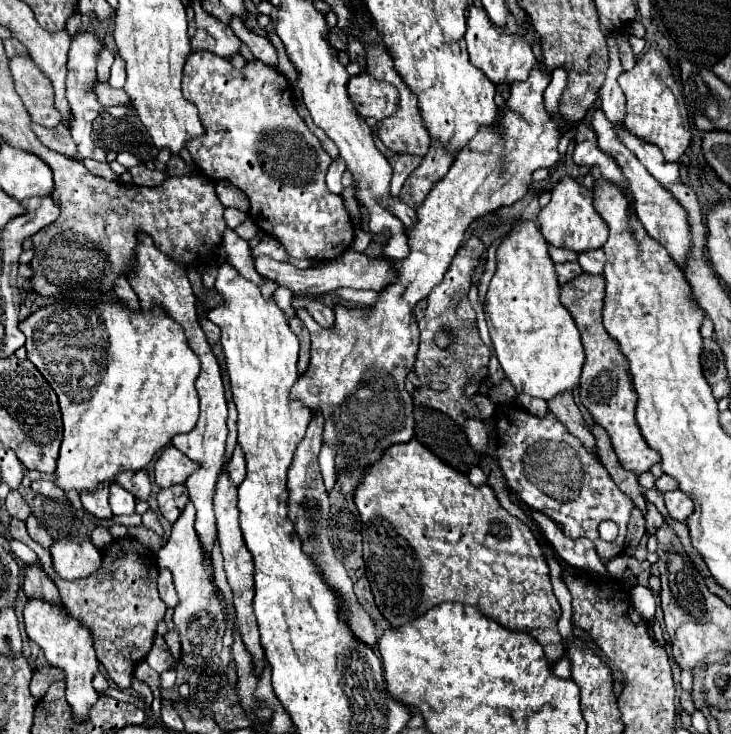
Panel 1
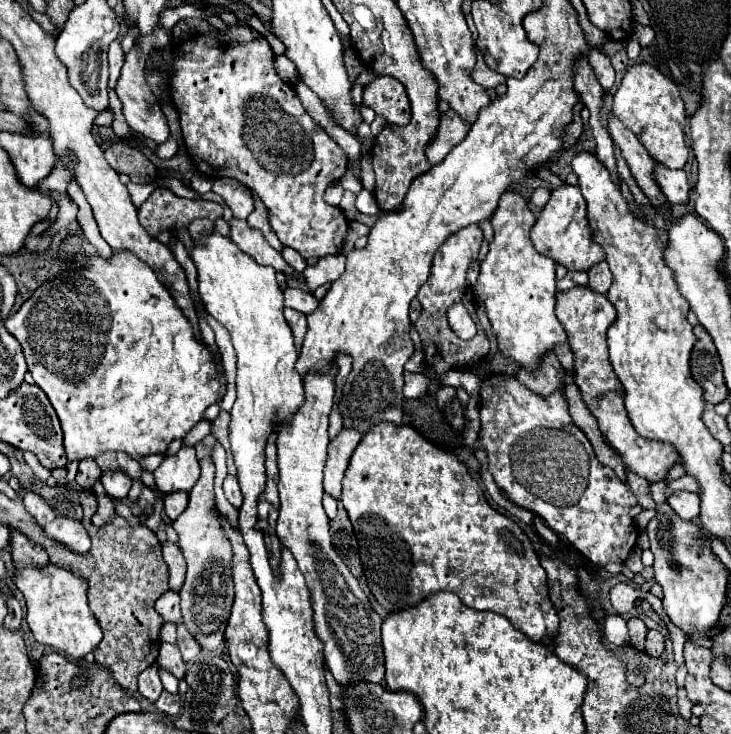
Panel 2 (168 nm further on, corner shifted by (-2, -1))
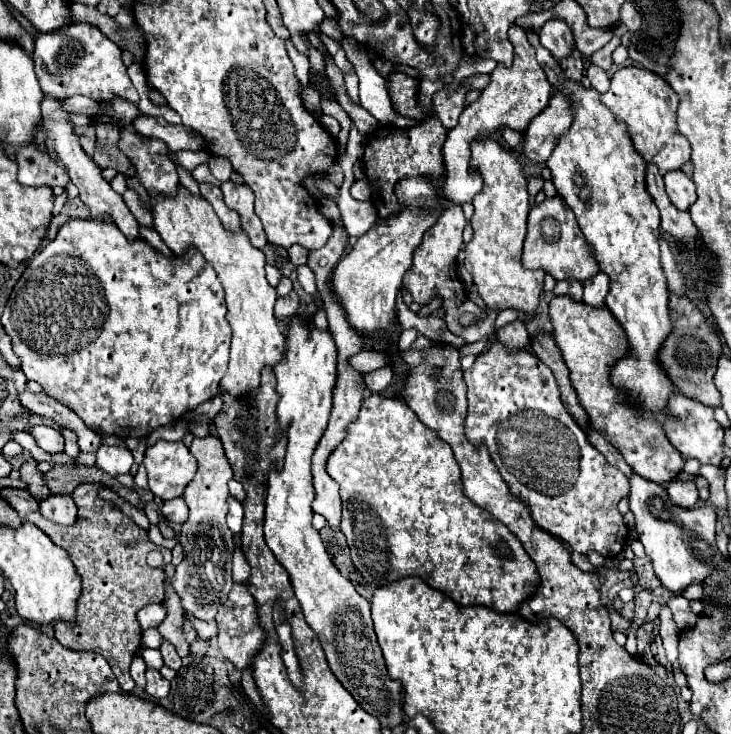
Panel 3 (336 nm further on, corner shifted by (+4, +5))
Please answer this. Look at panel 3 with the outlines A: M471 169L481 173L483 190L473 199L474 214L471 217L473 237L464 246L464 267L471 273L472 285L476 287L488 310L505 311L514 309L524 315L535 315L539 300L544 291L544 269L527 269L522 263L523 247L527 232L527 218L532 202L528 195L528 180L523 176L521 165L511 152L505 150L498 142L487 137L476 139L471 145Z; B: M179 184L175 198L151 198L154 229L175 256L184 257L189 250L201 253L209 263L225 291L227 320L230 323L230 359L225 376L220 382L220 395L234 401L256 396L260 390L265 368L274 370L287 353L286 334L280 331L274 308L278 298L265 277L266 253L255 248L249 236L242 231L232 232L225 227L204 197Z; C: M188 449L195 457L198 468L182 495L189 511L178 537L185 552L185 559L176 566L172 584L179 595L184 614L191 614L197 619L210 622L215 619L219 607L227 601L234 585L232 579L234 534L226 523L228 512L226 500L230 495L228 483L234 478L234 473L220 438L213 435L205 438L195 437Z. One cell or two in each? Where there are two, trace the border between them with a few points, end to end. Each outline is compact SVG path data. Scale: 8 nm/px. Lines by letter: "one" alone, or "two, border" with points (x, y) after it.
A: one
B: one
C: one

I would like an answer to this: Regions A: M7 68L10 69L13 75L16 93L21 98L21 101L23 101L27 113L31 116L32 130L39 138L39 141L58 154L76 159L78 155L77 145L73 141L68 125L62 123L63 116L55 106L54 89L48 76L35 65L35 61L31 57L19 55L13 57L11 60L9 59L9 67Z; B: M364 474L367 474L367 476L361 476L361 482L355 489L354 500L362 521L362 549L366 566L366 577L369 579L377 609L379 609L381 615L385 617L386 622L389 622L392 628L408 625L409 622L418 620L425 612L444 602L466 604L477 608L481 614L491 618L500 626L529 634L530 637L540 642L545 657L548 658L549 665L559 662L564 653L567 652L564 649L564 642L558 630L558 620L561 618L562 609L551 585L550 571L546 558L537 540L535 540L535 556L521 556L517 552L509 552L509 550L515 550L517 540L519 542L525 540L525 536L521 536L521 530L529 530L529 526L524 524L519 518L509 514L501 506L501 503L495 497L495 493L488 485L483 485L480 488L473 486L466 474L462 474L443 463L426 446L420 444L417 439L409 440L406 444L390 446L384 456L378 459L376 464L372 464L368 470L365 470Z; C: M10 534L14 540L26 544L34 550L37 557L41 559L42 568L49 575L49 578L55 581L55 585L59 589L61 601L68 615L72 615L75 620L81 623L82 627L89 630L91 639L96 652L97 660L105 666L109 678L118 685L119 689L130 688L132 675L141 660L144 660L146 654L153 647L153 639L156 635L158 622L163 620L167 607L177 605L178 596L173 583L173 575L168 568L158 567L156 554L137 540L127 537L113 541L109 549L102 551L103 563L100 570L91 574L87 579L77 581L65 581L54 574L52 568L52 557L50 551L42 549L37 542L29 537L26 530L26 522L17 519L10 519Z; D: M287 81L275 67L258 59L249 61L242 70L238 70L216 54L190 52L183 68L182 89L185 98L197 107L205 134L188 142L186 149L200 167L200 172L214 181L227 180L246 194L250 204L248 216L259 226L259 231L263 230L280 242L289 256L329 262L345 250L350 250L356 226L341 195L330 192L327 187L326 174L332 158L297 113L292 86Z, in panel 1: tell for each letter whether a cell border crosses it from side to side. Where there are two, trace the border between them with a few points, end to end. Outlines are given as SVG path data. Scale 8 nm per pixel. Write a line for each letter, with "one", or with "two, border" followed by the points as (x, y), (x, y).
A: two, border (32, 123), (34, 122), (44, 127), (55, 127), (61, 123)
B: one
C: two, border (159, 568), (156, 579), (157, 592), (160, 599), (168, 606)
D: one

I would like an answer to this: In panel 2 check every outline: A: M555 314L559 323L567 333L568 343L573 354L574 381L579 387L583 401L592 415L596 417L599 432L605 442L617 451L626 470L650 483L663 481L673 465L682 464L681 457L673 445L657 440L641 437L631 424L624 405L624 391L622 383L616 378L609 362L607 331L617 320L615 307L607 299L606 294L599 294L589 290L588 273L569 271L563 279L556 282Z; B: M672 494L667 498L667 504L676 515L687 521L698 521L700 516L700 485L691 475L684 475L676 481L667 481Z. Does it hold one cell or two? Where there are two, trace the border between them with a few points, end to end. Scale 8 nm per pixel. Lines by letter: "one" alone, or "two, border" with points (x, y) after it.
A: two, border (588, 286), (575, 286), (558, 292)
B: two, border (672, 492), (684, 489), (699, 494)

